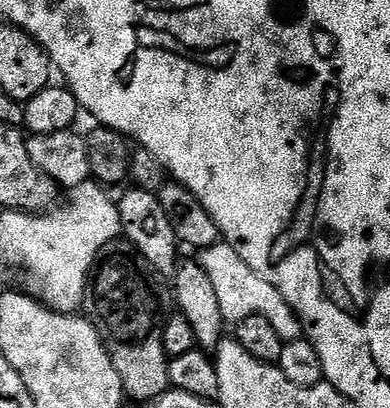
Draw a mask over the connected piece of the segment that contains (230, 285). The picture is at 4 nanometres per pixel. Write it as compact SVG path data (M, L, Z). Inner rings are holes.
M219 240L214 246L201 251L200 261L204 272L208 272L212 285L216 287L216 296L220 300L220 312L227 323L237 324L248 316L259 314L264 316L264 320L271 322L272 328L276 328L276 336L280 336L283 343L297 342L303 337L300 320L294 315L284 296L280 296L280 292L276 292L276 288L272 288L268 280L252 272L252 268L248 268L248 264L240 260L236 248L232 248L229 242Z

